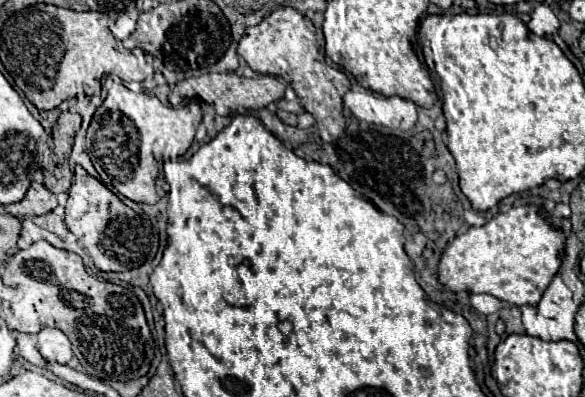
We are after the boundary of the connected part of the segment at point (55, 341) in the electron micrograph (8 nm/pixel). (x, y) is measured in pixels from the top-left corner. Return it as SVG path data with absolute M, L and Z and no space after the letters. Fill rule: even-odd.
M44 328L38 332L38 350L42 358L54 360L60 364L68 364L72 358L70 340L62 330L56 330L56 328Z

